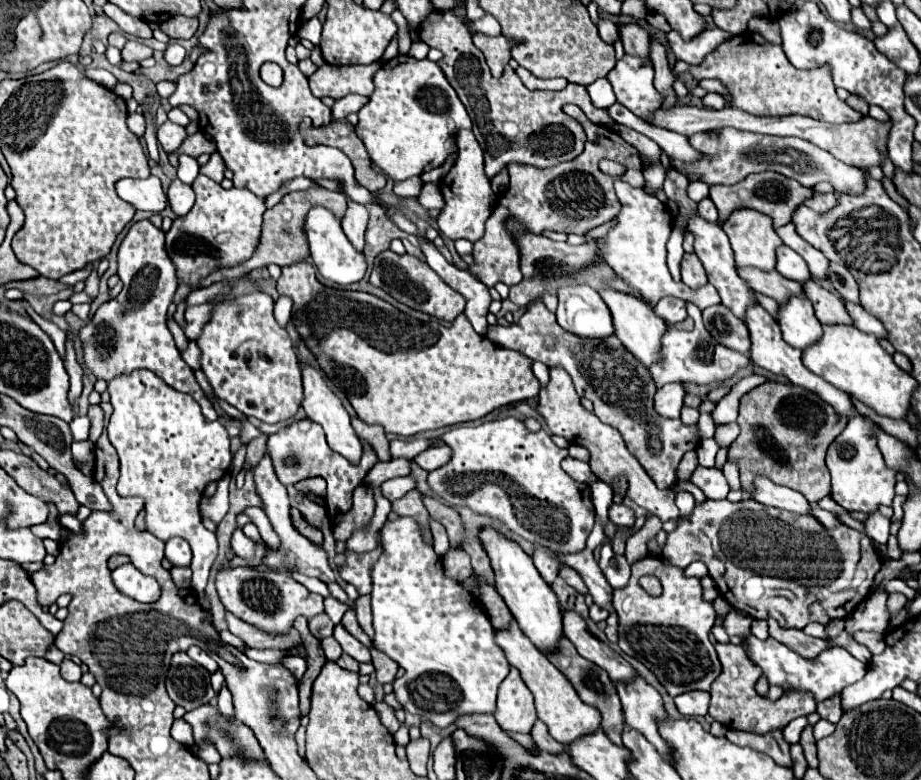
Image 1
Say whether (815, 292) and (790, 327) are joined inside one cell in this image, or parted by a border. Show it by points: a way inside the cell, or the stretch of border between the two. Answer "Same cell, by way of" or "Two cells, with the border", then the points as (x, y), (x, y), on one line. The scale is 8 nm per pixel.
Two cells, with the border (803, 294), (805, 297), (807, 297), (809, 301), (811, 301), (815, 317), (817, 317), (817, 319), (822, 324)

